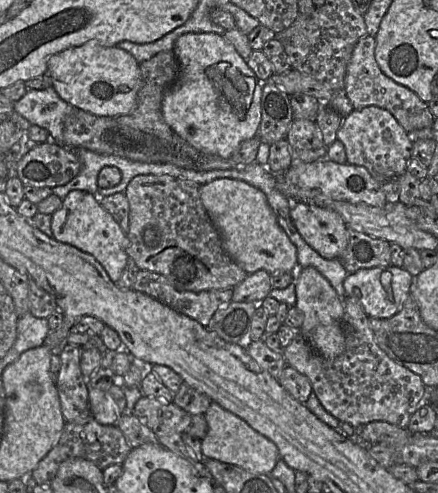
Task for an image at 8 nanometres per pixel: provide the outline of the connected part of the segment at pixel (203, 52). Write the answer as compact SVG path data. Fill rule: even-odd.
M186 33L176 40L172 52L179 65L179 75L162 99L161 111L166 123L196 149L222 158L230 158L241 142L258 135L262 89L268 82L257 78L247 62L223 35Z

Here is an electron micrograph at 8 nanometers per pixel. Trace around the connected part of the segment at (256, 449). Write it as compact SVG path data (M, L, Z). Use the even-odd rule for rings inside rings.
M211 402L204 416L208 430L201 440L201 448L205 457L239 466L250 473L268 475L273 470L280 459L278 448L274 442L216 402Z

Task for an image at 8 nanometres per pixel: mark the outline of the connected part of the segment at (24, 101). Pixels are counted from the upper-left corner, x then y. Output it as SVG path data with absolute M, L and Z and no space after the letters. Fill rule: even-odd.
M53 88L29 89L21 99L14 103L14 111L32 125L47 130L50 139L60 146L63 146L64 120L74 109L75 107L61 99Z

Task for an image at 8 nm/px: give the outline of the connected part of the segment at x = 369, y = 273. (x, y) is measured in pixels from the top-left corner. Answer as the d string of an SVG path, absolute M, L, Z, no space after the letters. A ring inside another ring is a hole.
M387 266L360 269L350 273L343 282L345 296L355 297L362 305L369 318L387 319L394 316L401 308L414 277L402 267Z

